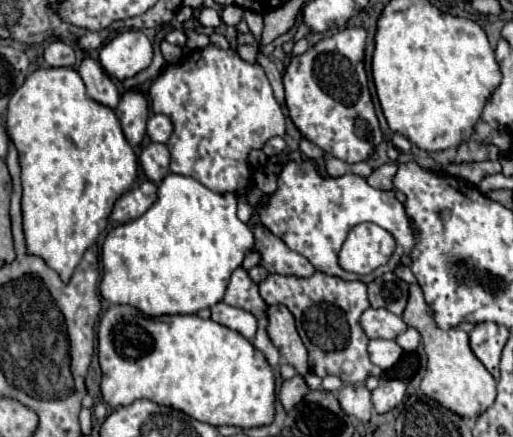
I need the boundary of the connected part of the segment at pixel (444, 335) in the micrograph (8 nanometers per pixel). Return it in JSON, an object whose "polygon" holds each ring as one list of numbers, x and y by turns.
{"polygon":[[414,283,410,285,410,295,408,295,408,305,402,313,402,319,406,325,412,325,420,331,422,335,422,343,424,343,424,351,428,355,428,369,426,375,420,383,420,389,434,401,438,401,440,405,448,407,450,411,466,417,466,419,474,419,476,415,484,413,496,399,496,381,494,377,488,373,488,369,478,361,478,357,472,353,470,343,468,343,468,333,464,333,462,329,450,329,450,331,442,331,436,327,432,315,430,315,430,307,424,301,424,295,420,291,420,287]]}

